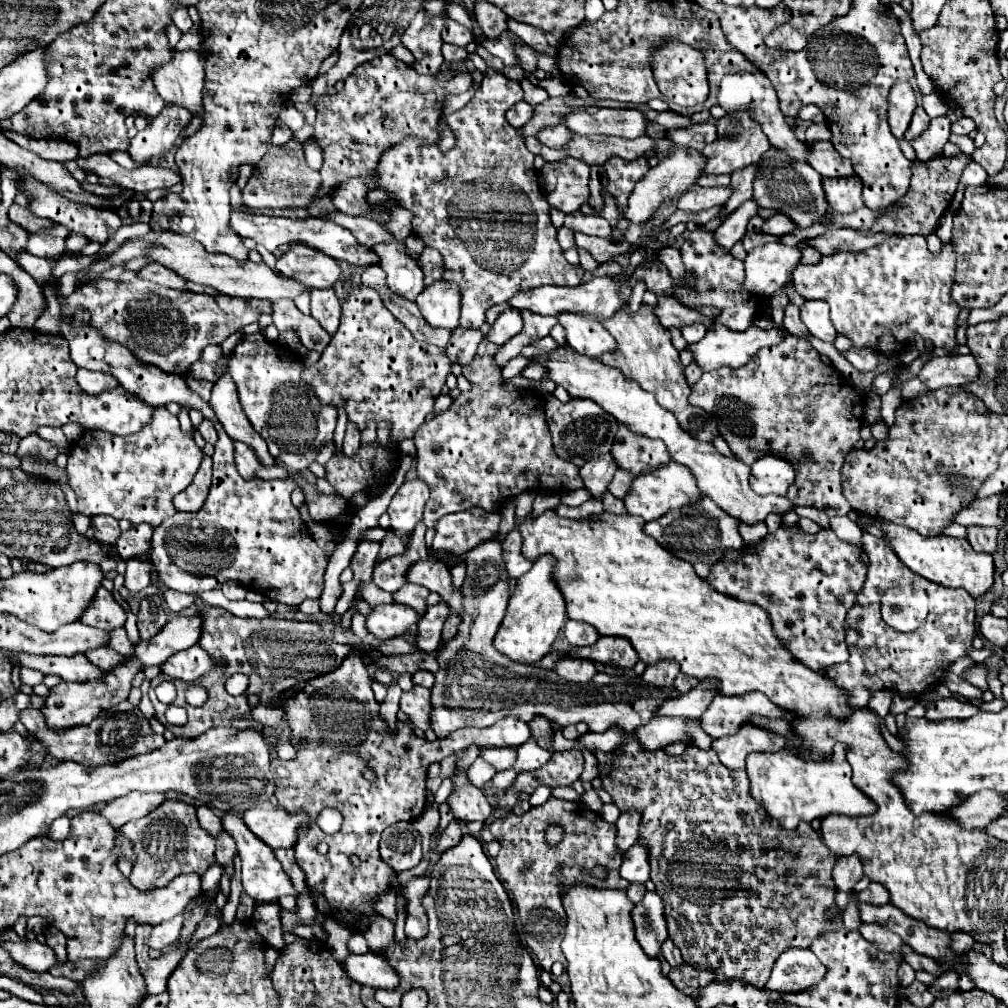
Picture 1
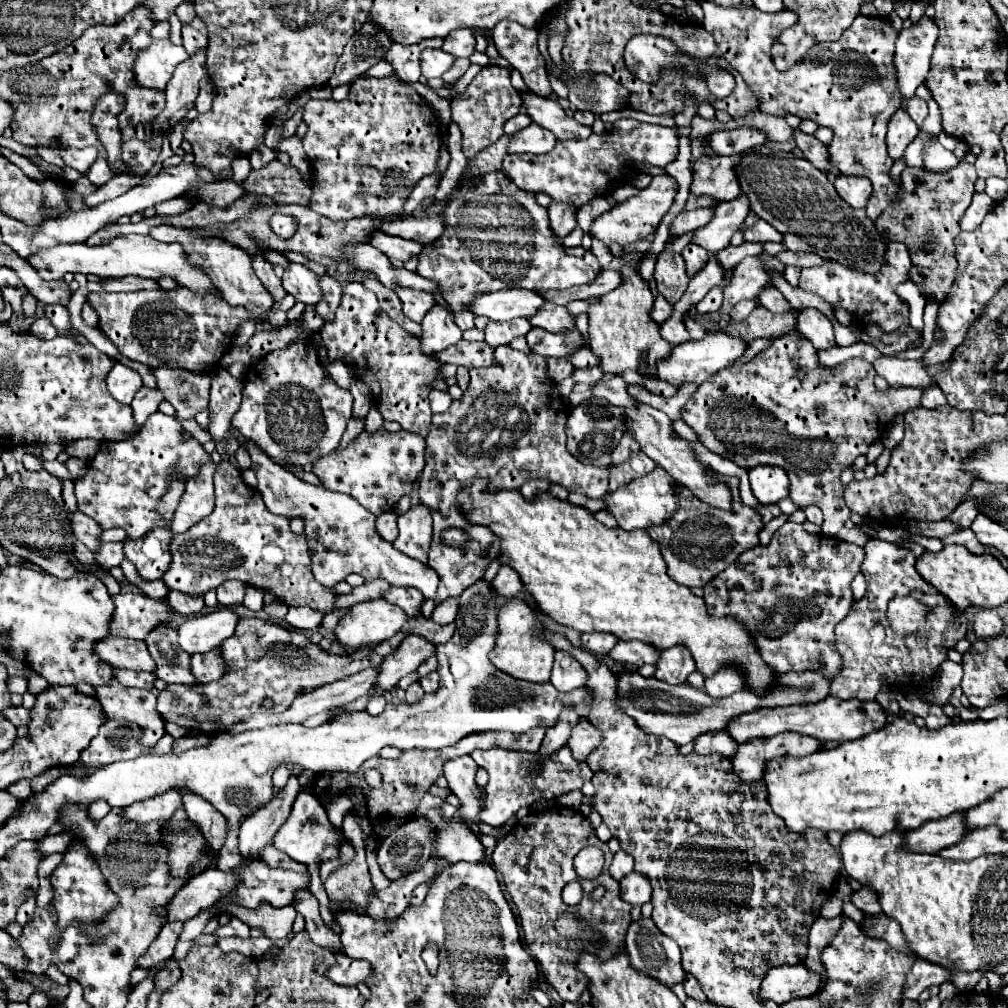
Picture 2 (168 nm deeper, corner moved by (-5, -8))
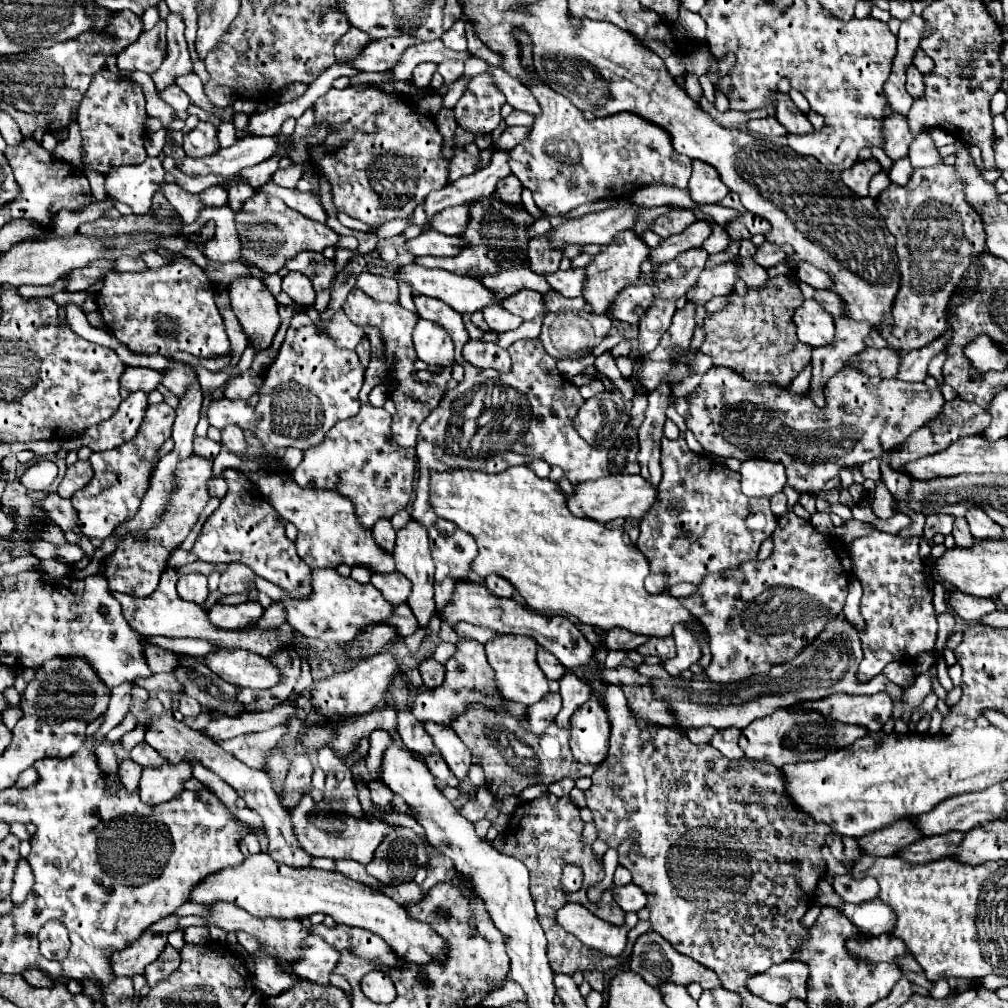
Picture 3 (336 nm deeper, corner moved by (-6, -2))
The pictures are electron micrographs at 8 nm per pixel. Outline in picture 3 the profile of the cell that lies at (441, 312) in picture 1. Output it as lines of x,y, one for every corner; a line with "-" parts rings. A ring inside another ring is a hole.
419,319
415,331
413,331
413,343
417,357
429,365
443,365
447,369
453,369
455,359
455,345
445,327
439,323
431,323
425,319

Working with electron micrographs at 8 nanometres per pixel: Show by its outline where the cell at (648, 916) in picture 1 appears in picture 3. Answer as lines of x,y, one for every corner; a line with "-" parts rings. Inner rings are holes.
649,929
647,933
643,933
635,945
633,945
633,953
631,953
631,963
629,969
633,973
639,973
649,985
653,987
661,987
665,983
675,983
675,985
689,985
689,983
699,983
703,989
715,989
719,987
717,983
717,975
713,975
713,971
709,971
707,967
703,967
701,963
697,963
691,957
685,957
681,953
677,953
673,949
673,945
669,945
661,935
657,935
657,931

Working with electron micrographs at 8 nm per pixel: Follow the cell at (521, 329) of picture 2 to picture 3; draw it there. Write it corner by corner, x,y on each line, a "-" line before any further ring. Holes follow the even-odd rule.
489,307
489,311
483,311
483,317
485,317
489,329
495,333
505,333
505,331
517,329
523,323
523,319
519,315
513,315
509,311
505,311
503,307

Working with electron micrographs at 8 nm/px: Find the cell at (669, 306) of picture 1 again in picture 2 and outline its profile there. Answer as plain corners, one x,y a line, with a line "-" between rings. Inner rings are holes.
656,295
654,299
654,307
652,307
652,319
656,323
664,323
672,313
672,305
662,297
662,295

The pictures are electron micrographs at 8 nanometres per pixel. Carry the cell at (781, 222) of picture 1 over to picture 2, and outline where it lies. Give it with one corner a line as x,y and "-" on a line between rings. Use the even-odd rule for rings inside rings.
758,219
752,227
744,229
742,233
744,233
744,241
752,241
752,243
766,243
766,241
780,243
782,241
782,235
762,219

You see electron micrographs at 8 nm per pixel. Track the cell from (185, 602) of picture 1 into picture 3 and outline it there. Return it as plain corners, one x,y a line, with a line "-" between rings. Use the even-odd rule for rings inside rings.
189,573
189,575
183,575
177,583
177,593
183,601
191,601
191,603
197,603
201,605
209,591
207,591
207,577
201,575
201,573

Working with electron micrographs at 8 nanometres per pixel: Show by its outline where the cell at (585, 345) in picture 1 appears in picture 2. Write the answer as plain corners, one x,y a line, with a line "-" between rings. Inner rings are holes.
548,303
544,305
544,309
540,309
540,313
536,313
536,317
532,317
530,325
542,327
550,333
562,333
562,331
574,329
574,315
570,315
566,307

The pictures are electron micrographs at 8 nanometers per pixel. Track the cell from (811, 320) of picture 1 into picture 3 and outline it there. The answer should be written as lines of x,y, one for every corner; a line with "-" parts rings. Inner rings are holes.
807,299
793,315
797,325
797,339
811,347
823,347
833,341
835,323
833,317
813,299

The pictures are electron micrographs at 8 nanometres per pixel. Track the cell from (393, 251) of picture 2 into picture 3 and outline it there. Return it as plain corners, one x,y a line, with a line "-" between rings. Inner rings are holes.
425,231
415,239
405,241
405,247
413,255
439,255
439,257
453,257
461,249
461,237
441,235
439,231

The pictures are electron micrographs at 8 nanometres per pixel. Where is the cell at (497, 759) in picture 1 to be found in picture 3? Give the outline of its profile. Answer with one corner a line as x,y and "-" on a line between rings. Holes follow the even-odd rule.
507,703
507,713
493,713
485,711
485,707
473,707
469,715
463,715
453,723
453,731
459,735
459,739
469,747
473,753
473,763
479,763
487,775
487,787
495,797
493,807
501,809
503,799
509,795
521,795
523,789
529,785
551,785
563,777
569,777
573,781
581,777
591,777
595,767
593,765
581,765
573,759
569,749
569,731
561,731
559,727
549,727
545,735
529,735
521,725
519,719
525,715
525,707
519,703

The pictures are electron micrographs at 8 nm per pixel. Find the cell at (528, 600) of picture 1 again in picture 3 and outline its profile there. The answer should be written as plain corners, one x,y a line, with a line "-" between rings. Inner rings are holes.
497,635
485,643
487,661
495,669
495,681
501,695
509,701
533,705
549,691
547,677
537,665
537,641
527,635

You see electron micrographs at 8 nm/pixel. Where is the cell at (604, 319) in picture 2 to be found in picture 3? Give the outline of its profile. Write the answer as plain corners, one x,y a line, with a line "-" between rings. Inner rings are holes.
625,231
625,235
617,235
617,239
613,239
613,243
609,247
601,247
601,253
595,255
595,259
587,265
589,279
585,281
585,289
583,289
583,297
585,297
587,305
591,305
591,313
611,315
615,297
625,287
637,283
637,279
641,275
639,265
647,259
649,259
649,247
633,231

